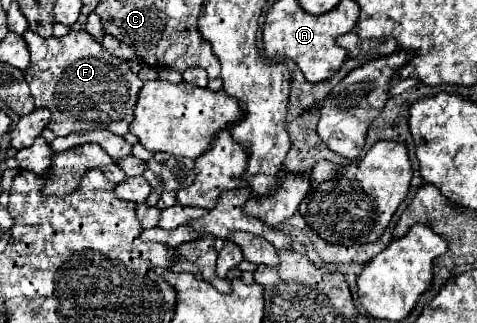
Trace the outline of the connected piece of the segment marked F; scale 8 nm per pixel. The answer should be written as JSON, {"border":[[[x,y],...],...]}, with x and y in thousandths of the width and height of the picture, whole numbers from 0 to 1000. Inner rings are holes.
{"border":[[[67,96],[50,102],[50,121],[63,152],[67,201],[55,232],[55,257],[63,263],[67,307],[75,331],[101,337],[109,350],[105,399],[122,418],[147,418],[147,412],[172,412],[172,406],[193,406],[193,399],[226,399],[243,418],[264,418],[268,393],[281,362],[281,331],[285,331],[285,300],[289,282],[298,276],[302,251],[273,220],[268,195],[235,176],[205,127],[197,127],[180,96],[151,96],[138,115],[84,115]]]}

